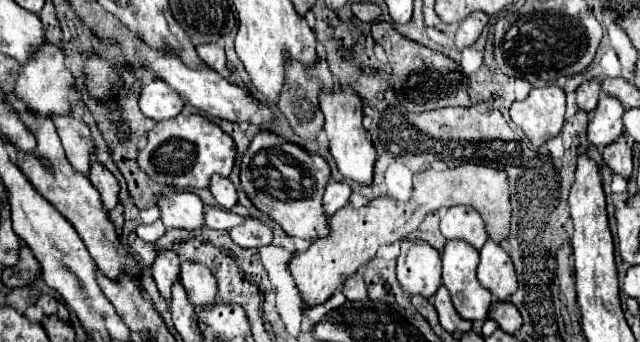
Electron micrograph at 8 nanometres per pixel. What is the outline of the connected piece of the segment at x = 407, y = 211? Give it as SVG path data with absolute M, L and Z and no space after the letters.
M463 165L447 171L427 169L413 177L415 189L407 203L395 203L389 197L377 197L361 209L343 207L333 217L329 217L329 235L315 239L305 253L297 253L289 259L289 271L299 289L301 301L305 307L323 305L335 291L343 289L343 283L355 275L355 271L371 261L381 245L401 241L405 235L415 231L423 217L441 207L469 205L477 209L485 223L487 233L495 243L501 243L509 235L511 227L511 197L509 197L509 179L505 171L483 167L483 165Z

